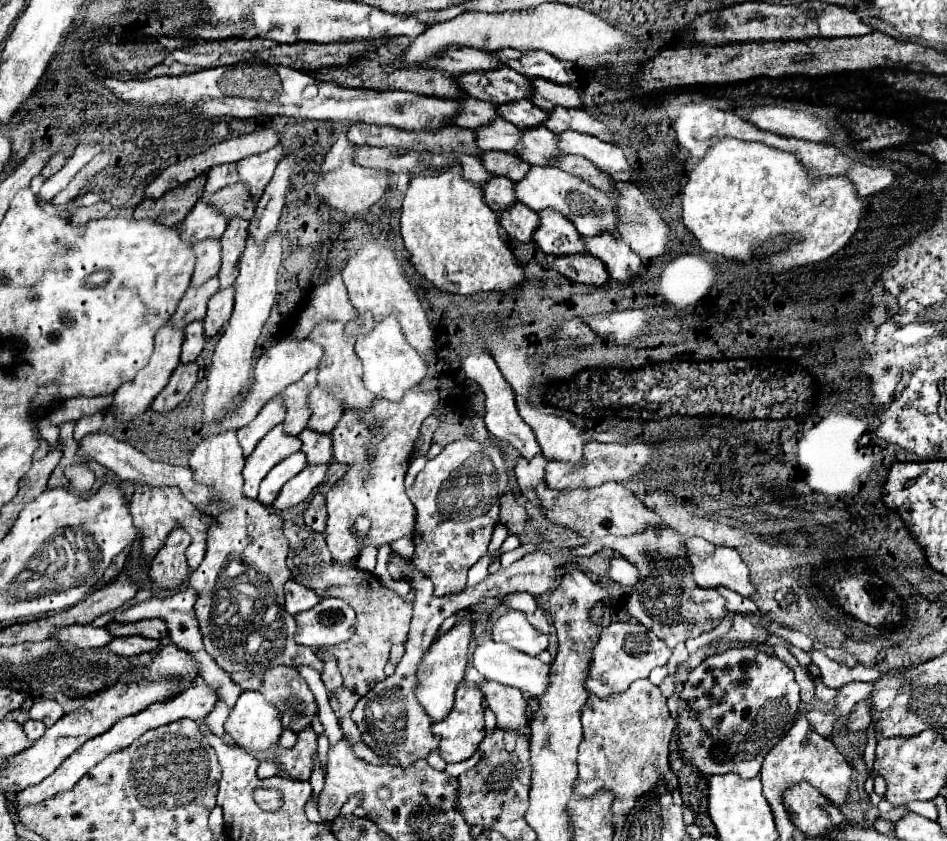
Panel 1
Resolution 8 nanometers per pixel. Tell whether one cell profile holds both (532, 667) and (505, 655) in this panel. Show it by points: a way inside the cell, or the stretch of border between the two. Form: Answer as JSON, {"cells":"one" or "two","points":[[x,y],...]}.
{"cells":"one","points":[[532,666]]}

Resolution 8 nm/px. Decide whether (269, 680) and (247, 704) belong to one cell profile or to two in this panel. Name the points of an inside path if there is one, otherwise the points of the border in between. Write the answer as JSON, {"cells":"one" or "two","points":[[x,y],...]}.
{"cells":"two","points":[[242,691],[257,691],[264,694],[265,700],[268,700],[280,711],[281,724],[284,729]]}

